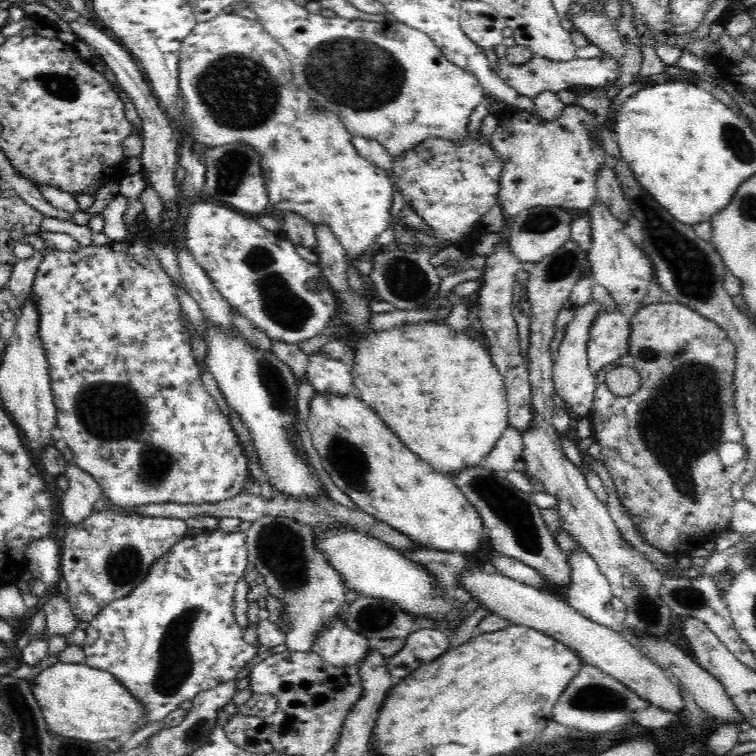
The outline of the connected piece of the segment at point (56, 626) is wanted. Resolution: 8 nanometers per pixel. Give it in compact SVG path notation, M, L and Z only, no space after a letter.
M59 591L46 595L40 604L47 616L47 632L49 636L68 636L77 629L79 621L72 612L68 599L64 599Z

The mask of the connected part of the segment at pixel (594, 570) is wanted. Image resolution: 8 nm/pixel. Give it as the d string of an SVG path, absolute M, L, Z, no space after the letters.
M570 551L567 553L568 562L571 568L571 583L568 590L564 592L564 600L574 607L578 614L585 616L588 620L602 624L604 626L619 628L622 624L623 613L618 612L610 600L613 594L608 579L602 574L597 562L586 551Z

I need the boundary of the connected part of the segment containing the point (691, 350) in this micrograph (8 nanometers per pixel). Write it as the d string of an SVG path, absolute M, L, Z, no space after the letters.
M679 301L653 303L631 317L628 354L613 363L613 366L634 367L641 376L640 388L632 396L617 396L605 383L610 366L594 375L595 398L588 418L592 436L601 446L601 462L614 481L629 518L646 542L676 558L706 547L710 539L730 530L734 504L730 488L739 482L749 462L747 452L731 466L722 464L718 457L718 446L722 442L741 445L744 442L744 431L738 424L735 408L734 356L736 347L712 319Z

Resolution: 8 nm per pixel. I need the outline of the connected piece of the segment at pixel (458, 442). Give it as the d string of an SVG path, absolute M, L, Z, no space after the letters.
M420 322L420 324L408 324L402 328L392 328L392 330L384 330L384 332L372 332L362 341L356 343L353 351L353 365L351 366L351 375L353 376L354 385L360 391L360 398L364 402L368 402L368 406L372 406L376 410L376 414L388 424L388 428L414 452L418 454L424 462L428 462L434 470L445 474L448 478L464 468L470 466L481 466L485 463L484 458L494 446L500 436L505 436L510 429L508 425L509 405L507 402L507 394L503 376L494 366L493 358L489 353L487 345L482 339L470 338L464 332L454 332L450 326L438 324L438 322Z

